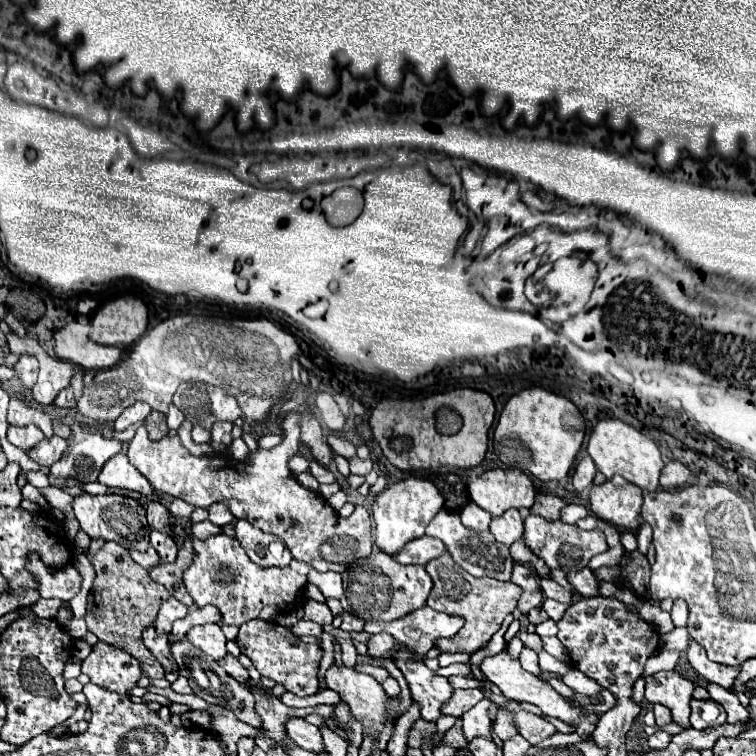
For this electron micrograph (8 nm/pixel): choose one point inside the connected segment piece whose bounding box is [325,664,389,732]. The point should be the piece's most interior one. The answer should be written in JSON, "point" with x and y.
{"point":[362,693]}

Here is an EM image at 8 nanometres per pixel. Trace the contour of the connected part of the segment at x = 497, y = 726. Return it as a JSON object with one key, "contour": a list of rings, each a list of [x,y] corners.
{"contour":[[[499,710],[499,714],[497,714],[497,720],[493,722],[493,730],[495,730],[495,734],[501,740],[507,740],[507,738],[511,738],[511,736],[517,734],[517,728],[513,724],[511,714],[509,712],[503,712],[503,710]]]}

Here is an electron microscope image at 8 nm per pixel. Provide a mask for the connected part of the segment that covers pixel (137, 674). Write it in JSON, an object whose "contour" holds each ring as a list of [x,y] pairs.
{"contour":[[[107,642],[93,646],[93,652],[81,664],[81,672],[87,674],[93,684],[119,694],[127,694],[143,676],[139,662],[131,654]]]}

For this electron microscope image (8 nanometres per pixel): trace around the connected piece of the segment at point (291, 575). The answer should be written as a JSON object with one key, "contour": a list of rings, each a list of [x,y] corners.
{"contour":[[[211,536],[207,540],[191,538],[193,544],[193,560],[189,568],[183,572],[183,582],[195,600],[197,606],[213,604],[221,610],[225,624],[241,626],[259,616],[263,606],[291,606],[295,604],[299,590],[307,584],[307,572],[311,570],[307,564],[291,560],[285,568],[261,568],[249,560],[241,544],[227,536]]]}

